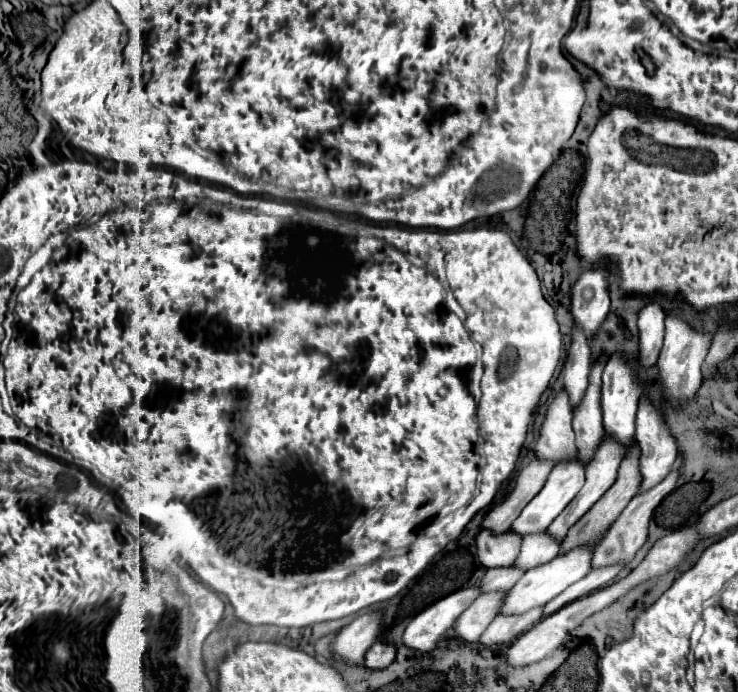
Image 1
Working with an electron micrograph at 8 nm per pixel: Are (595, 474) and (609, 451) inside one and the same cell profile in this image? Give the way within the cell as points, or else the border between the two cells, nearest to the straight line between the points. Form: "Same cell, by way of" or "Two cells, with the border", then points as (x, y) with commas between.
Same cell, by way of (607, 464)

